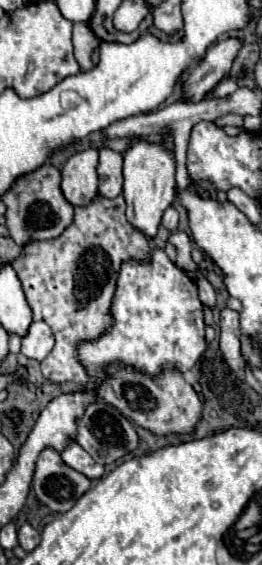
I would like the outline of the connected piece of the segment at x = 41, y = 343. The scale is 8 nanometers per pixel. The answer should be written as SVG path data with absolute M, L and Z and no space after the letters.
M32 322L32 326L28 328L28 334L22 336L20 352L28 358L44 360L52 350L52 346L54 346L54 336L50 326L46 322Z

